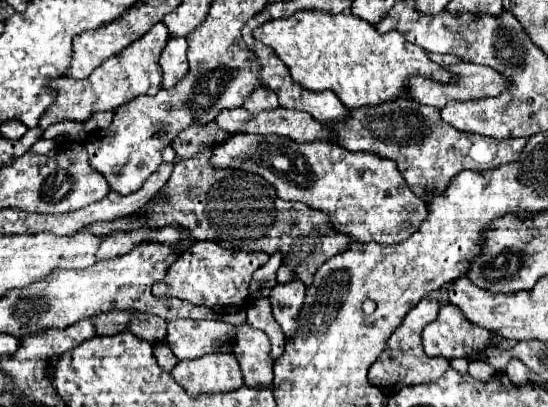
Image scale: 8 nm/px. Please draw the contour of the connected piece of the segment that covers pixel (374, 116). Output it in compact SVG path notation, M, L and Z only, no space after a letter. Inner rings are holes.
M406 96L384 106L364 106L364 110L348 110L352 122L348 126L332 126L340 146L350 152L372 152L380 158L394 160L410 190L426 204L446 190L450 180L462 170L488 170L508 162L516 162L528 138L490 138L470 132L460 132L440 118L434 106L422 106Z

